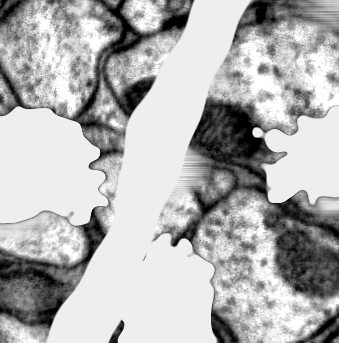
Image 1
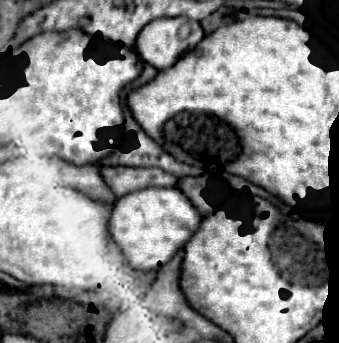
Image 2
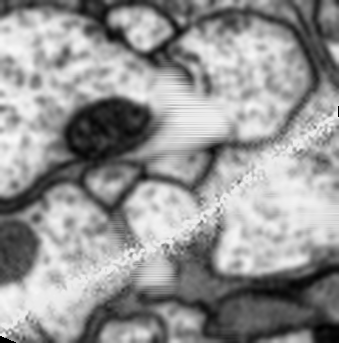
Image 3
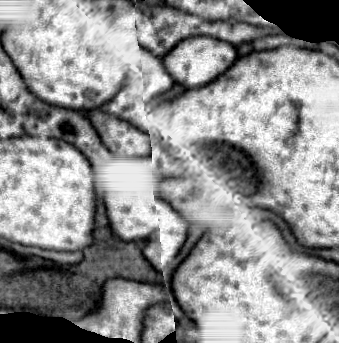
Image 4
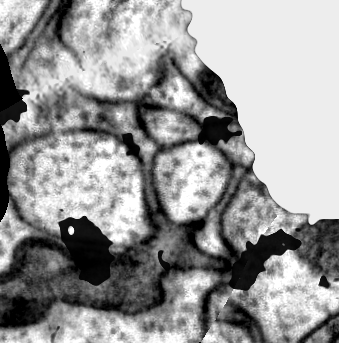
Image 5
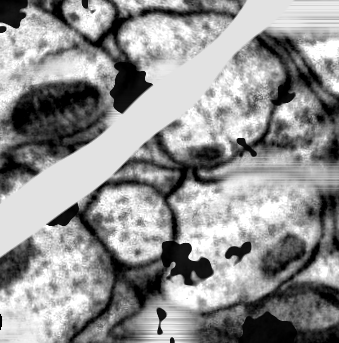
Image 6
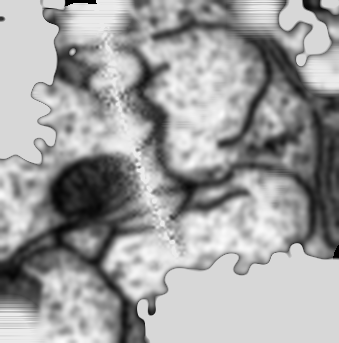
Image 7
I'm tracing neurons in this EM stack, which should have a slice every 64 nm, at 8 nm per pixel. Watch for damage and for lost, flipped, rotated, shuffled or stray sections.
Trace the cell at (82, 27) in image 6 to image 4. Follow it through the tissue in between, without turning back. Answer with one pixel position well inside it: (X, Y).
(198, 60)

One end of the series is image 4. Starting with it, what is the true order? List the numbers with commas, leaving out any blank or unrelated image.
4, 5, 3, 1, 2, 7, 6

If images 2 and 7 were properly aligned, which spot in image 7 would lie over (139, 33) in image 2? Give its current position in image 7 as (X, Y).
(147, 54)

